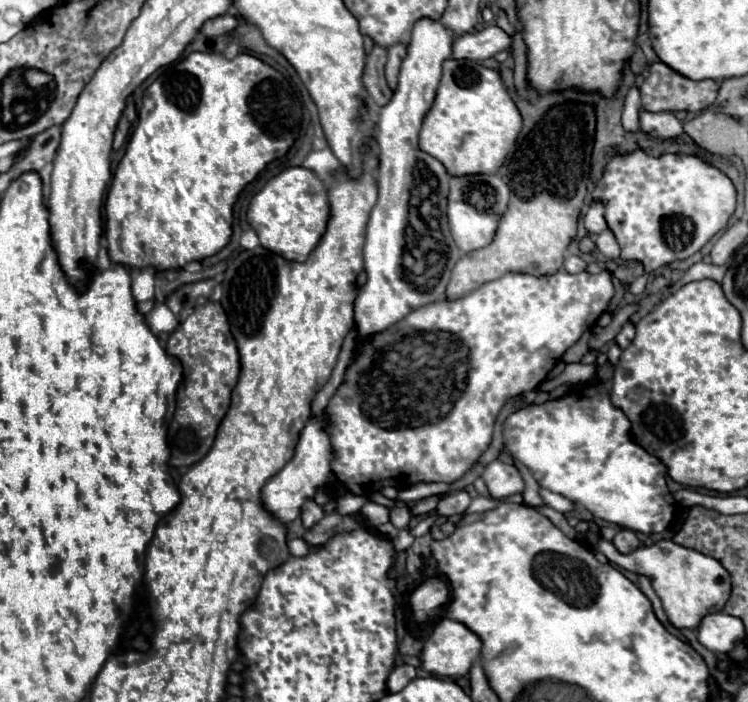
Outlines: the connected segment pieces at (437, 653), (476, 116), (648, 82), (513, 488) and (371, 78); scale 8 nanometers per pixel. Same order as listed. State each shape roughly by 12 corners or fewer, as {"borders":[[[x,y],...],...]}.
{"borders":[[[443,616],[421,650],[421,668],[465,676],[481,640]],[[447,58],[419,148],[497,174],[521,130],[499,70]],[[663,62],[649,66],[643,108],[701,112],[717,80],[689,80]],[[501,460],[487,464],[481,478],[493,498],[521,494],[519,470]],[[375,46],[367,56],[363,86],[375,106],[393,92],[385,82],[387,50]]]}

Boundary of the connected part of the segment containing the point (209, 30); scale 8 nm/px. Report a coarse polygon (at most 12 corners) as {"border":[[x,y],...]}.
{"border":[[231,16],[207,20],[199,32],[221,36],[237,26]]}

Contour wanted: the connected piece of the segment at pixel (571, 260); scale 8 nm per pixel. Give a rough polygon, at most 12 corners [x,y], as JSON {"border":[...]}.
{"border":[[567,256],[563,270],[571,274],[583,272],[587,268],[585,260],[579,256]]}

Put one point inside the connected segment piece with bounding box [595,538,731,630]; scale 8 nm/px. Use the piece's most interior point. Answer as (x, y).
(689, 584)

